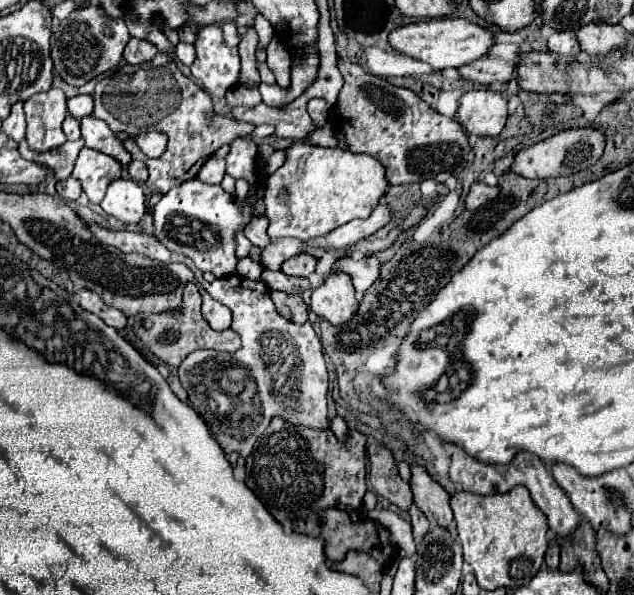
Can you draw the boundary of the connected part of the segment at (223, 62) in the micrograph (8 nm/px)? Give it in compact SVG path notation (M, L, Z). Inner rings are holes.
M204 25L198 33L198 39L194 43L196 49L196 59L190 65L192 77L198 79L204 89L212 95L212 97L224 97L230 89L234 89L238 85L238 77L240 77L240 55L236 47L228 47L224 43L222 37L222 27L220 25Z

